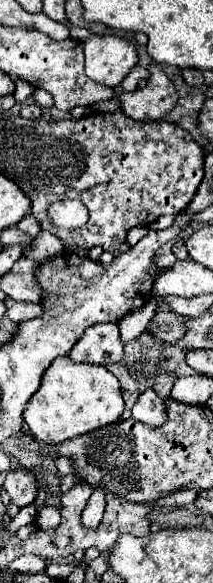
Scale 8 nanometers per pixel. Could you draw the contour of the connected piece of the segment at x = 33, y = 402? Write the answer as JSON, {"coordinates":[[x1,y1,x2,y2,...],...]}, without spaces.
{"coordinates":[[59,356,43,374,39,390,27,402,23,420,31,434,43,444,59,444,67,438,107,426,123,414,123,396,119,380,97,364,73,362,69,356]]}

